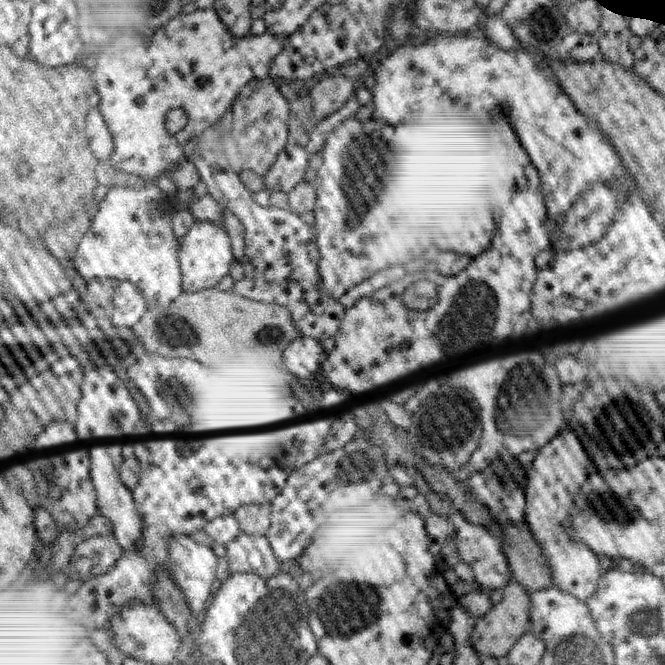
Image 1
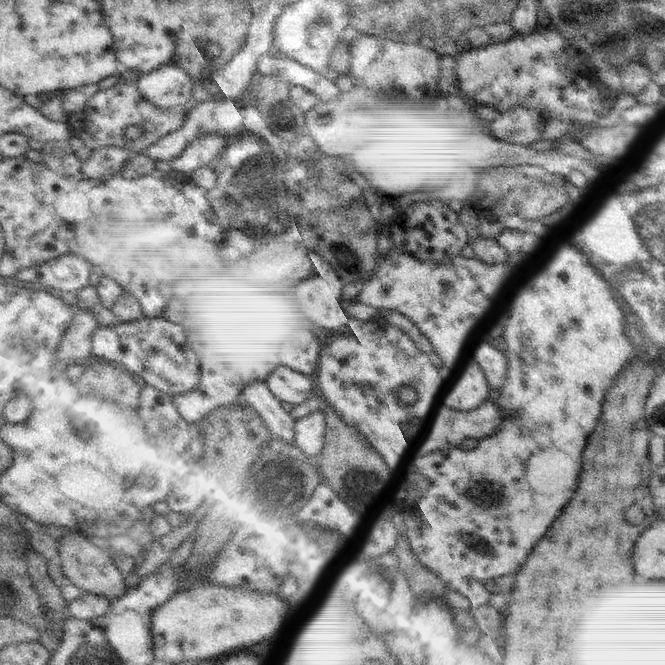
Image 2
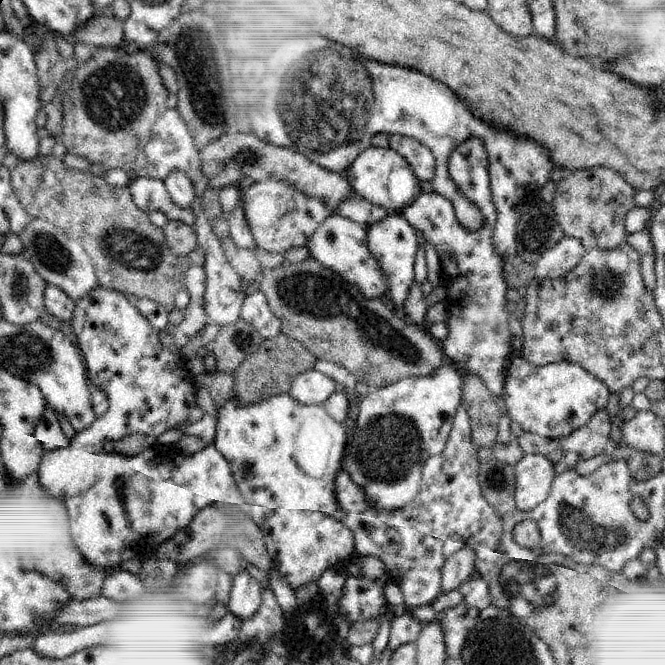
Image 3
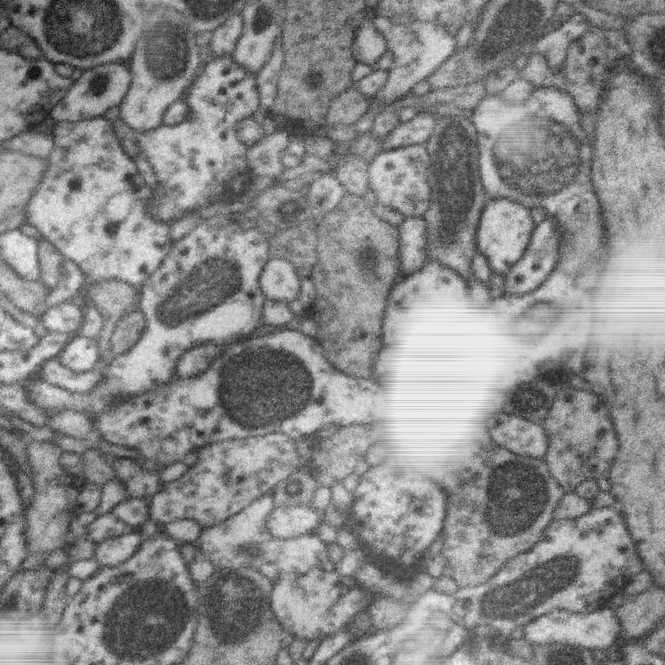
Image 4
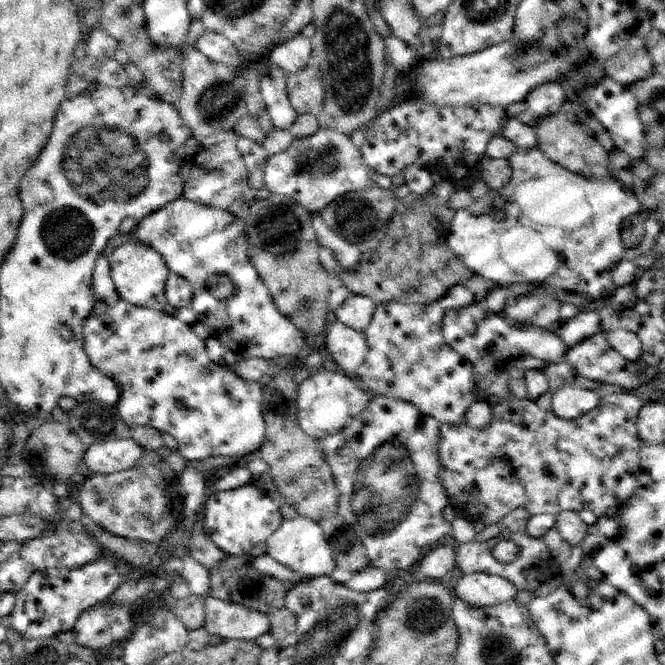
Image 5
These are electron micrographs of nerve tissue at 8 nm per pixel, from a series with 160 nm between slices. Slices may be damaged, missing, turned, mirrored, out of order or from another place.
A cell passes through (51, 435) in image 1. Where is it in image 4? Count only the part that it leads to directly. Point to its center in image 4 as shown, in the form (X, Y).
(112, 551)

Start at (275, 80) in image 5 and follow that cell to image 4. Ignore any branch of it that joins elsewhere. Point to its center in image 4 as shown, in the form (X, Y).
(368, 46)

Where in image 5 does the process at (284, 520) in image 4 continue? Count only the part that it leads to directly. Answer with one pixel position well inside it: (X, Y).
(300, 544)

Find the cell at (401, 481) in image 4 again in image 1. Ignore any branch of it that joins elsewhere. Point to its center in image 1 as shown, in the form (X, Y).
(204, 253)

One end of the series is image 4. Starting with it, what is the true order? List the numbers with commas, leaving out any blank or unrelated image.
4, 3, 5, 2, 1

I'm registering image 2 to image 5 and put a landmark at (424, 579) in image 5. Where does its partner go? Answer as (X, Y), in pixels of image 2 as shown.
(224, 114)

